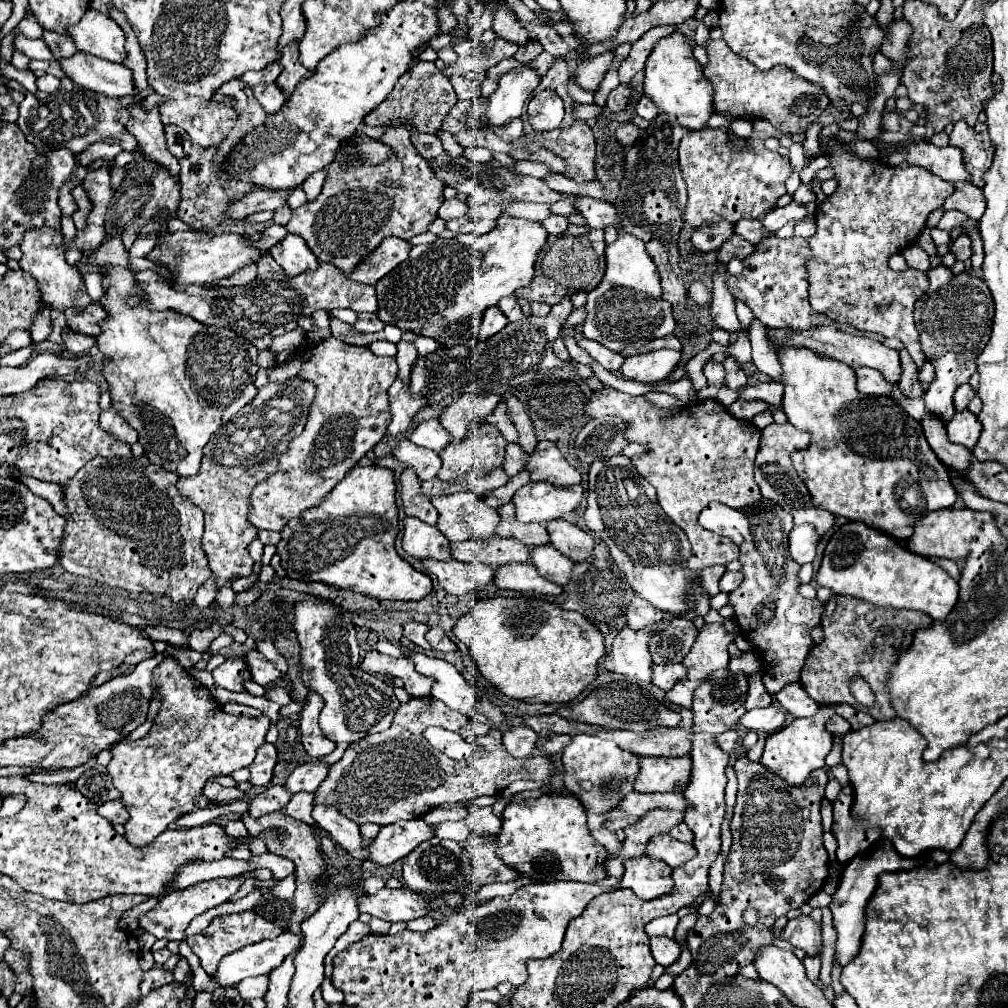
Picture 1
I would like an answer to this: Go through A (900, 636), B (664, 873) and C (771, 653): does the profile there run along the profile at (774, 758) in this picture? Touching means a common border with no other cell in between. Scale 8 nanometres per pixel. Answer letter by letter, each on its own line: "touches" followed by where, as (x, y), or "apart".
A: touches (826, 704)
B: apart
C: apart

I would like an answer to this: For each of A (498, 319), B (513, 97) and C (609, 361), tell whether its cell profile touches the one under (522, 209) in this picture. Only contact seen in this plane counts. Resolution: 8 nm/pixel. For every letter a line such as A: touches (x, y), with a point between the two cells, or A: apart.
A: apart
B: apart
C: apart

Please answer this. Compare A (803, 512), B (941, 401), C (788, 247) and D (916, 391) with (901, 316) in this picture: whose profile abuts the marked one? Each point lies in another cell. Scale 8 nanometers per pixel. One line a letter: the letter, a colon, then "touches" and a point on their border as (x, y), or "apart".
A: apart
B: touches (914, 319)
C: touches (808, 288)
D: touches (911, 358)

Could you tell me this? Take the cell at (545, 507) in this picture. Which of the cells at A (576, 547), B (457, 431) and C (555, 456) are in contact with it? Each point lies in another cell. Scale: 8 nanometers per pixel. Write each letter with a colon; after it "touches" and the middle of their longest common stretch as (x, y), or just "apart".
A: touches (551, 520)
B: apart
C: touches (551, 483)

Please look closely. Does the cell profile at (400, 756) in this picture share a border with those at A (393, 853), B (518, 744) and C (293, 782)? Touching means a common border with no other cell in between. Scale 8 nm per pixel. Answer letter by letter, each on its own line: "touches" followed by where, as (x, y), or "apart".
A: touches (401, 820)
B: touches (508, 751)
C: touches (324, 779)

